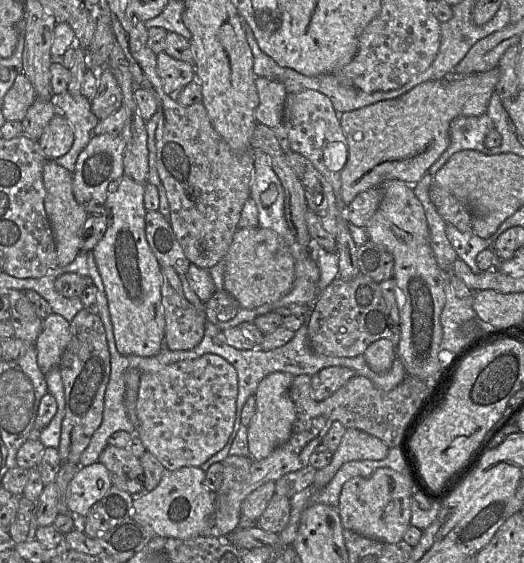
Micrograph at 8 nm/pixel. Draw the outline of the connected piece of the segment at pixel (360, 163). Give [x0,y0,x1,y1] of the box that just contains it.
[339,67,499,205]

